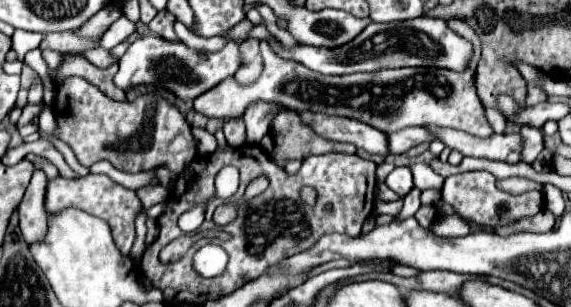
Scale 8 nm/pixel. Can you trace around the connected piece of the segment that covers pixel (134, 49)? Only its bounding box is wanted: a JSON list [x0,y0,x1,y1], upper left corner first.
[115,36,241,98]

